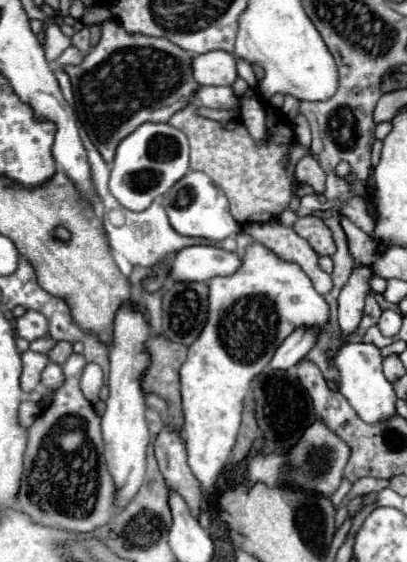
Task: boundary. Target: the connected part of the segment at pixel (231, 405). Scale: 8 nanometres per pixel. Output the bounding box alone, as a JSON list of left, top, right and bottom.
[181,245,329,527]

